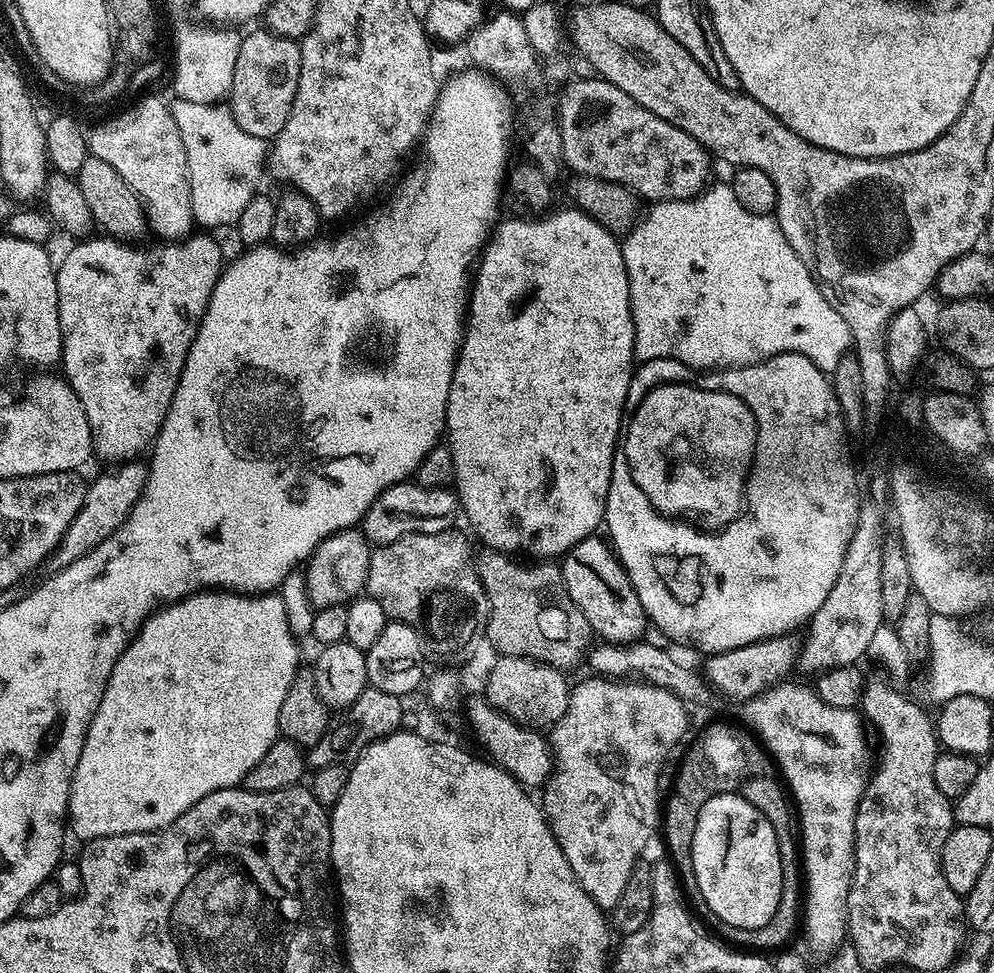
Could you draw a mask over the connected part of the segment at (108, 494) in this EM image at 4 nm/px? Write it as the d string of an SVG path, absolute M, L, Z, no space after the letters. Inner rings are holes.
M125 462L113 467L112 472L100 476L96 481L89 483L84 489L84 501L66 534L60 539L56 551L48 557L46 564L49 569L59 570L70 566L78 558L85 556L98 542L110 536L128 516L133 505L140 496L141 489L148 477L148 469L140 462Z

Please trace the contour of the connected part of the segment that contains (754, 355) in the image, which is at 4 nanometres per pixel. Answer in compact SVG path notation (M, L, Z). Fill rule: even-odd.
M713 183L705 187L698 196L691 200L662 200L651 205L652 208L637 221L635 228L623 237L622 247L624 249L624 261L626 262L626 274L630 282L630 302L632 303L632 321L634 322L634 350L635 359L640 362L647 362L654 358L674 358L694 370L719 370L722 368L741 368L757 364L763 360L769 360L771 356L777 356L783 352L801 352L814 366L818 366L825 372L831 374L838 366L838 358L845 356L846 351L852 345L852 335L842 322L842 314L826 302L820 285L817 284L812 271L798 258L794 246L786 242L786 234L782 234L780 223L775 215L763 216L762 214L750 214L734 198L734 190L731 183Z

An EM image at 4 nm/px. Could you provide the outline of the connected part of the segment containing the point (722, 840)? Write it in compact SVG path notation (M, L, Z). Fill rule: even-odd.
M724 792L710 798L698 814L692 839L694 878L714 910L729 929L758 930L774 918L782 898L782 862L774 826L746 798L736 792Z

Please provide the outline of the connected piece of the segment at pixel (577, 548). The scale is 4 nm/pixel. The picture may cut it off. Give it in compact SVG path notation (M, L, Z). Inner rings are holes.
M593 534L578 542L569 552L564 553L560 572L564 576L564 585L578 610L586 614L593 633L601 641L610 644L634 644L645 639L649 627L648 616L638 602L638 594L620 565L620 559L610 547L607 539Z

